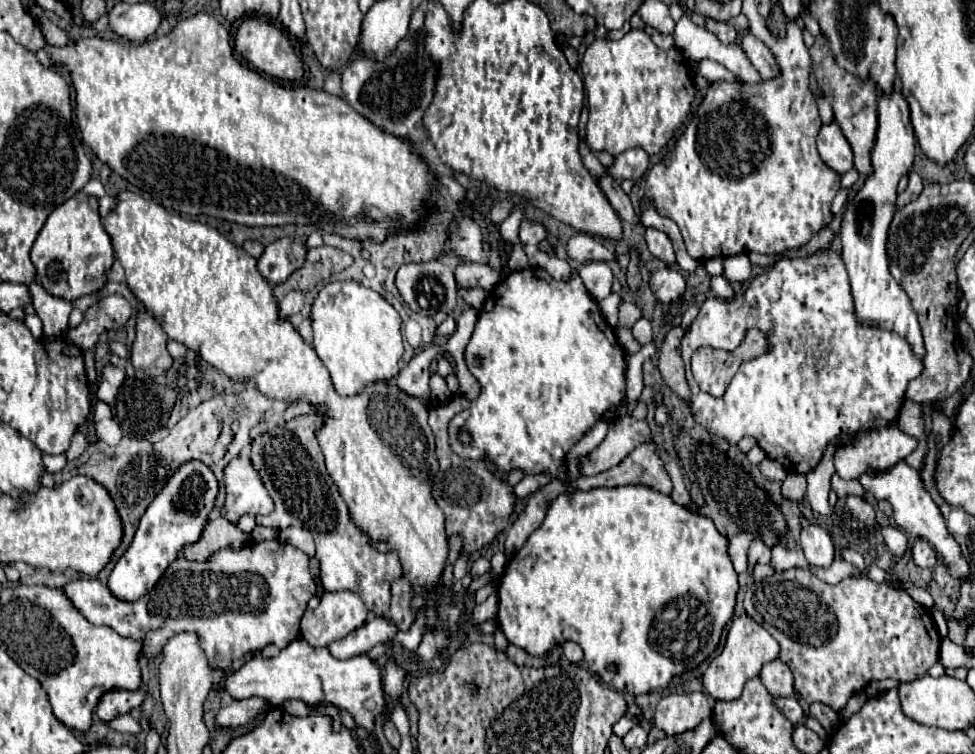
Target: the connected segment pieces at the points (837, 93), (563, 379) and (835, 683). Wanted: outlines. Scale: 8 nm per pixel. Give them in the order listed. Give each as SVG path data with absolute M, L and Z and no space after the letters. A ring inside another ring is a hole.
M824 35L816 37L814 45L810 47L810 57L812 57L812 73L818 81L818 87L822 89L824 95L828 95L828 99L832 99L834 117L840 123L848 143L852 145L854 167L858 169L860 175L866 175L866 177L872 175L870 153L872 153L876 129L878 129L878 89L876 89L876 85L872 83L872 79L856 79L854 75L850 75L848 71L838 67L830 53L828 39Z
M528 267L524 271L514 271L510 273L504 281L500 281L488 295L486 301L480 309L480 319L476 323L474 335L466 347L466 363L470 367L470 371L474 373L474 377L480 381L482 385L482 393L476 401L472 401L470 409L458 413L452 417L450 425L448 425L448 437L450 437L450 447L456 455L464 457L464 459L488 459L492 461L500 471L512 471L512 469L522 469L524 473L542 473L542 471L550 471L554 477L564 479L564 455L568 453L568 449L586 433L594 427L594 423L598 421L598 417L610 409L610 405L616 405L622 397L624 397L624 389L626 389L626 363L624 363L624 351L612 331L612 327L608 327L606 319L602 317L598 303L590 297L590 293L586 291L582 279L578 277L578 273L572 275L570 281L556 281L550 277L550 273L546 273L544 269L538 267ZM458 427L466 427L470 429L474 441L470 447L464 447L458 443Z
M788 569L788 571L780 571L772 577L766 577L762 581L756 581L748 587L746 595L744 595L744 609L746 613L758 623L762 625L778 643L780 643L780 661L786 663L794 675L794 687L796 691L808 701L808 703L814 703L814 701L820 701L824 705L830 705L834 711L840 711L846 707L848 699L856 693L860 693L862 689L866 689L866 685L870 681L876 681L876 679L896 679L896 681L908 681L908 679L916 679L916 675L926 675L926 671L938 661L938 651L940 651L940 643L942 643L942 637L940 633L936 631L936 625L930 617L930 611L920 607L908 593L904 591L896 591L896 589L890 589L888 585L882 585L882 583L874 583L872 579L868 577L848 577L848 579L842 579L840 583L836 585L830 585L830 583L824 583L822 579L818 579L812 571L808 569Z

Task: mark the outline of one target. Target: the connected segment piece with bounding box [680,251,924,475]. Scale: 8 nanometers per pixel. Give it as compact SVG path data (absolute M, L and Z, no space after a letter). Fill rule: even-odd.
M818 251L806 259L782 259L764 275L756 277L746 293L736 295L734 299L706 299L696 321L682 337L680 351L692 393L688 409L696 423L704 425L712 435L726 439L730 445L736 445L742 437L752 435L766 455L778 461L788 473L796 471L804 475L820 463L826 445L842 431L852 435L868 427L884 427L894 423L904 403L908 381L918 377L924 369L922 361L912 355L906 339L900 339L900 335L892 331L872 329L856 323L848 273L842 259L834 251ZM748 327L760 327L762 331L768 331L768 337L772 339L772 351L742 363L722 397L714 399L712 395L702 393L690 373L692 353L704 345L732 351L744 339ZM824 339L830 341L832 347L828 355L826 351L818 353L820 345L826 347Z

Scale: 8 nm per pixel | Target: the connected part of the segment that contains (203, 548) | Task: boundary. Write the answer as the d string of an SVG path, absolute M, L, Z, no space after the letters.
M220 515L220 517L208 519L200 539L196 543L186 545L184 555L188 561L204 561L208 559L208 555L216 553L218 549L224 549L224 547L240 549L246 543L248 543L248 535Z

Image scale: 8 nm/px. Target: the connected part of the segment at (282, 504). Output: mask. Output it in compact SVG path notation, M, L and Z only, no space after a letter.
M300 415L252 441L250 459L256 463L276 503L270 515L256 515L256 525L286 529L286 519L298 519L314 535L322 587L332 593L352 591L364 601L370 613L384 615L390 609L390 585L402 577L402 567L396 551L378 551L376 541L352 521L346 501L326 471L324 455L316 439L316 431L324 421L324 415Z

